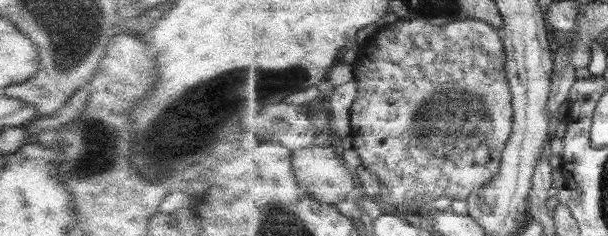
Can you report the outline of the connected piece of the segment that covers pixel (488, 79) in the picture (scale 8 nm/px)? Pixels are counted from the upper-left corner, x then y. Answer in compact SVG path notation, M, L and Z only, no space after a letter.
M400 20L389 26L382 26L373 35L368 36L359 47L357 58L353 63L355 68L355 80L358 91L355 100L351 104L351 127L350 133L352 147L359 154L362 166L374 173L384 186L377 194L377 202L385 209L397 208L406 213L420 213L418 204L432 203L440 196L446 196L450 200L467 200L479 188L486 186L498 174L503 159L504 149L507 147L508 139L513 131L513 96L511 85L508 80L507 71L508 54L505 52L504 42L496 27L484 21L454 22L442 28L420 28L418 20L412 21L412 32L410 32L410 21Z

